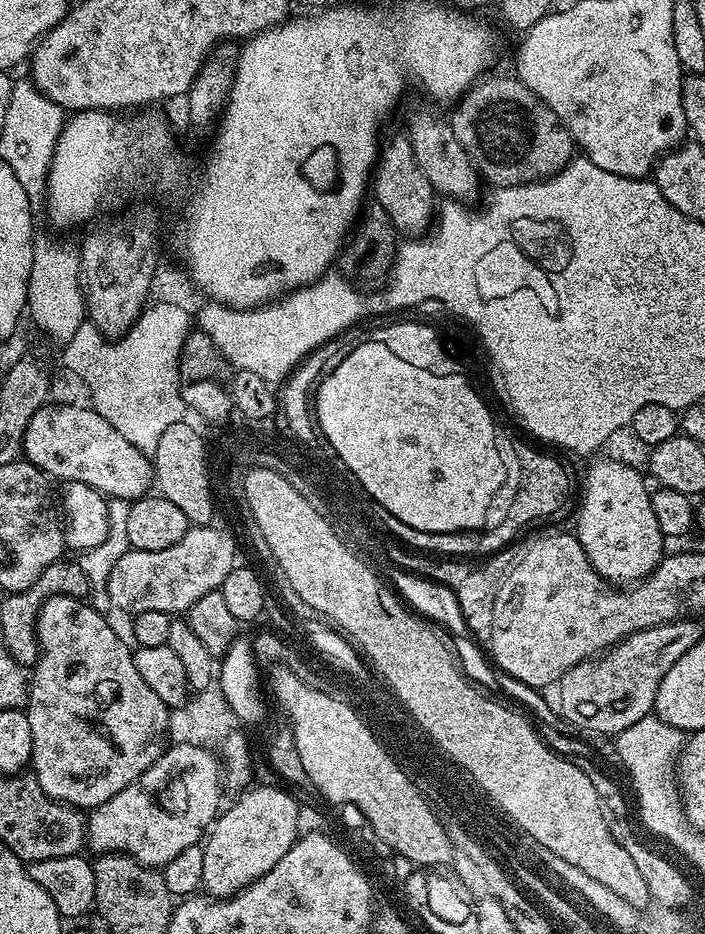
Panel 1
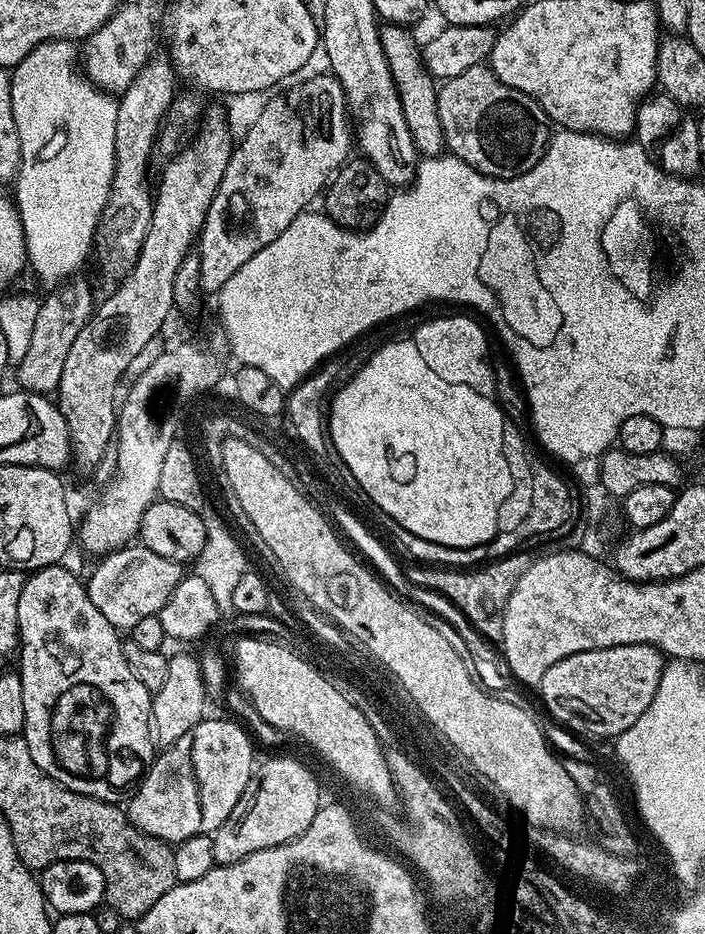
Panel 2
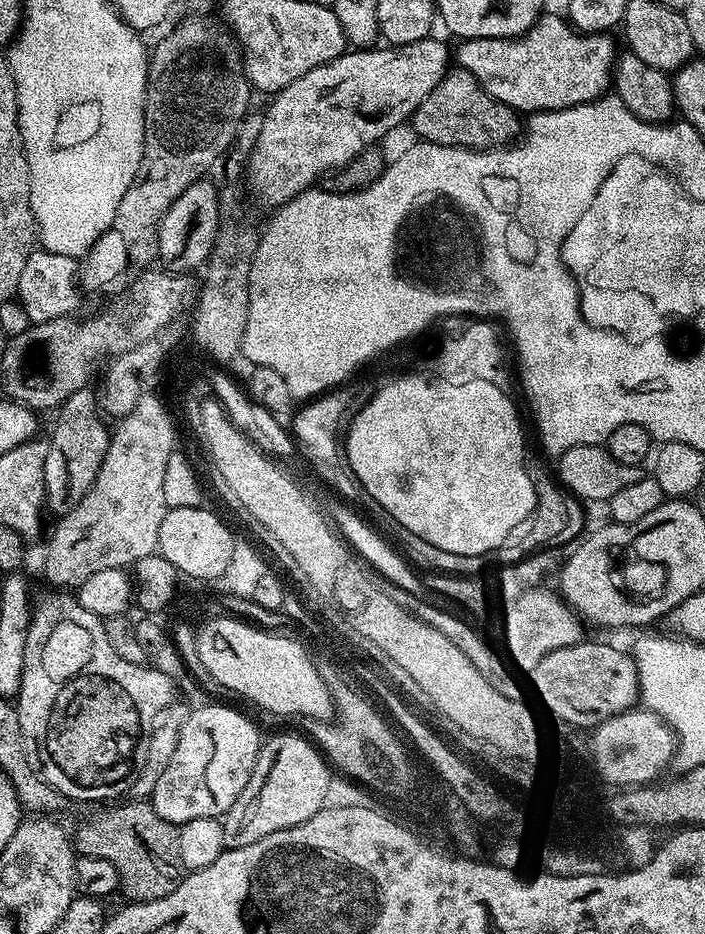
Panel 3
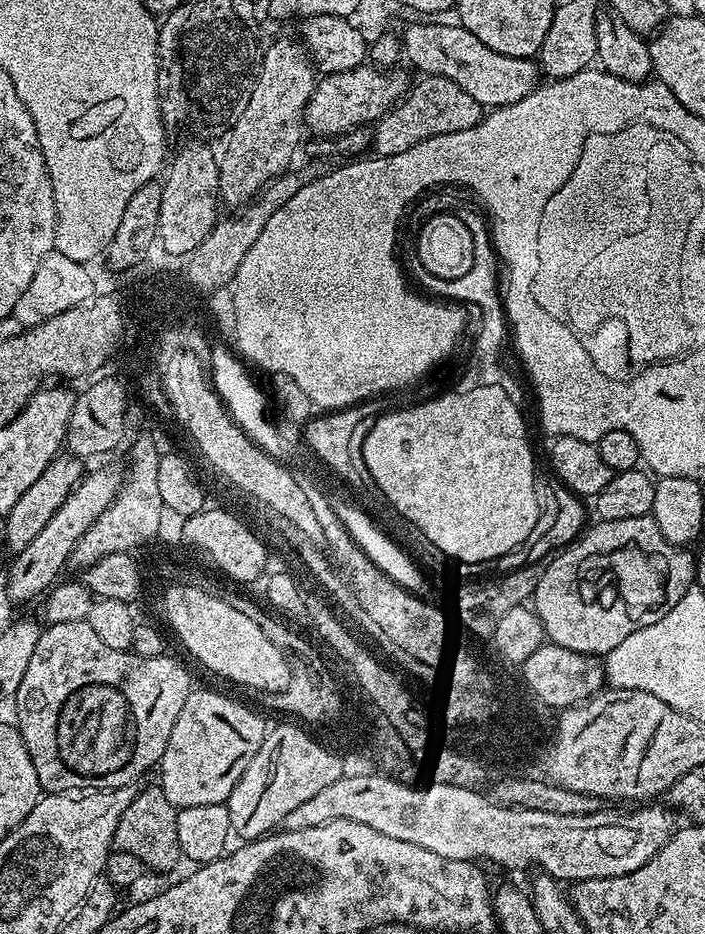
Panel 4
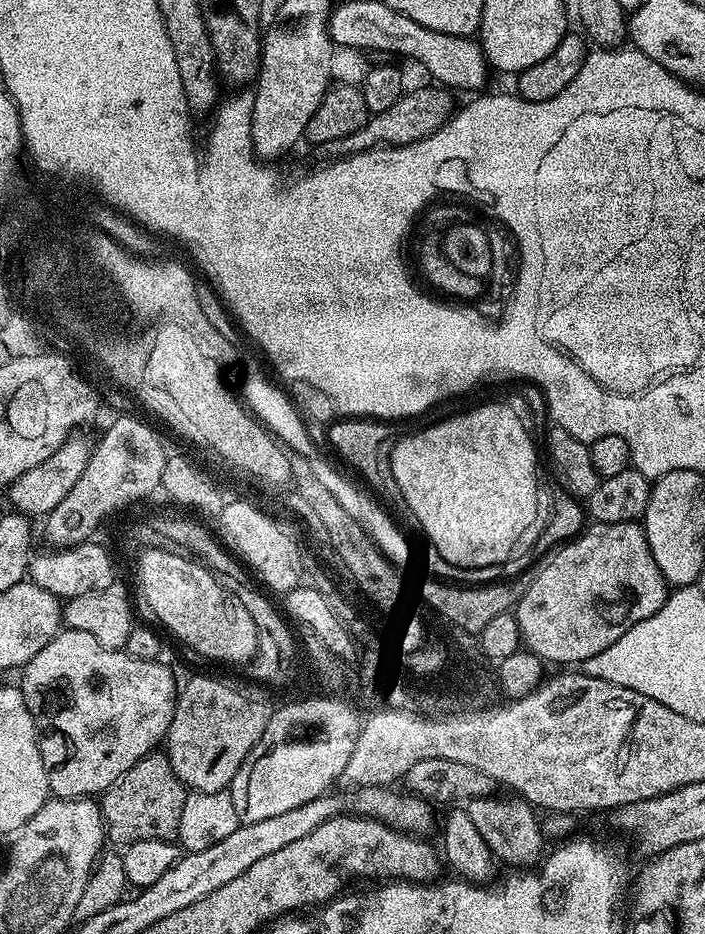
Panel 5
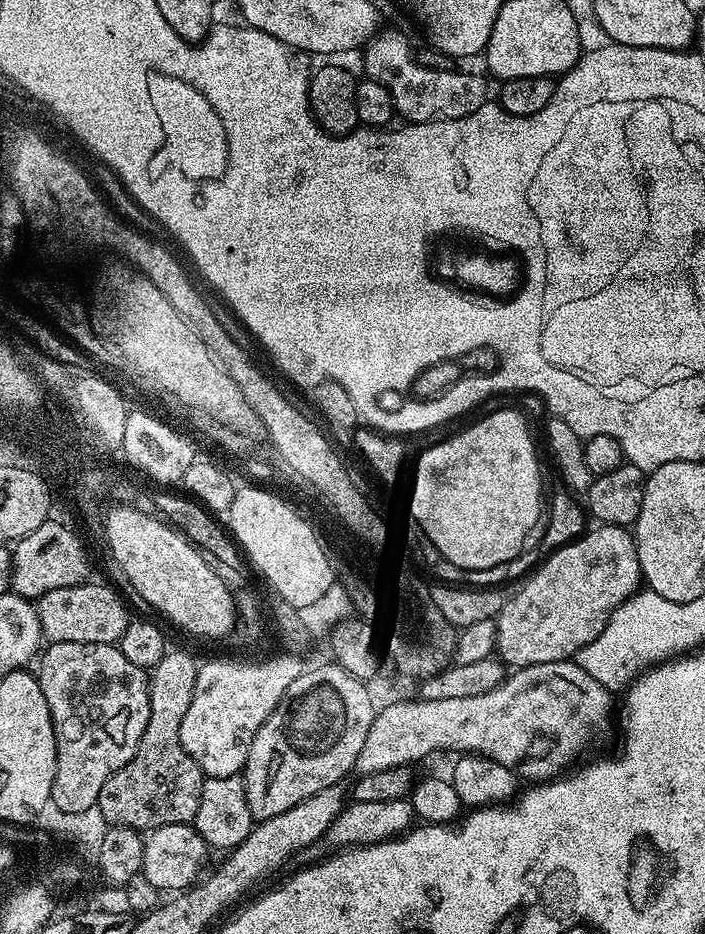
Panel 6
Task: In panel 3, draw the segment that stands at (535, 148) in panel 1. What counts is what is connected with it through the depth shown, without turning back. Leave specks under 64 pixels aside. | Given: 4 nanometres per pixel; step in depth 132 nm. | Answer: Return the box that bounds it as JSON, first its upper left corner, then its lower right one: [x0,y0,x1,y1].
[410,66,522,150]

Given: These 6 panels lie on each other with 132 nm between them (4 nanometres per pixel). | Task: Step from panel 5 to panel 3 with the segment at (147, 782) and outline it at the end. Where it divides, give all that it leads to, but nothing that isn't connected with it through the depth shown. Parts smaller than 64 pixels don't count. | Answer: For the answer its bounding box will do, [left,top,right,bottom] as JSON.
[74,798,186,901]

